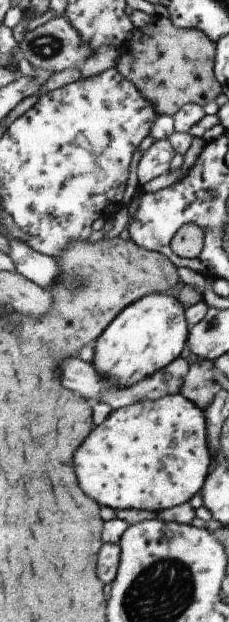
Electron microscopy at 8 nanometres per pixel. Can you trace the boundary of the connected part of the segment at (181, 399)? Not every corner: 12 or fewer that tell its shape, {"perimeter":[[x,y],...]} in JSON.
{"perimeter":[[123,407],[76,452],[86,494],[164,511],[201,494],[206,412]]}

